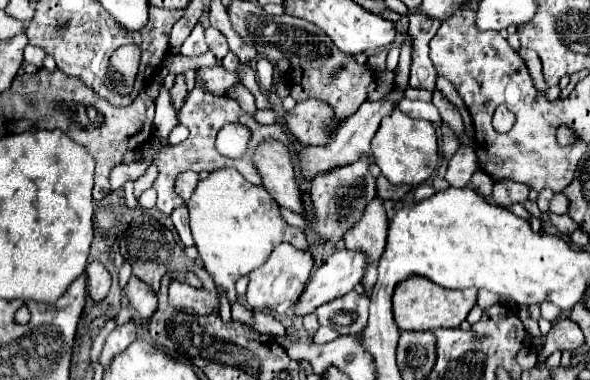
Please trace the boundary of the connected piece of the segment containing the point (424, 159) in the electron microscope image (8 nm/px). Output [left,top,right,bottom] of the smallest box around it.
[371,92,439,186]

